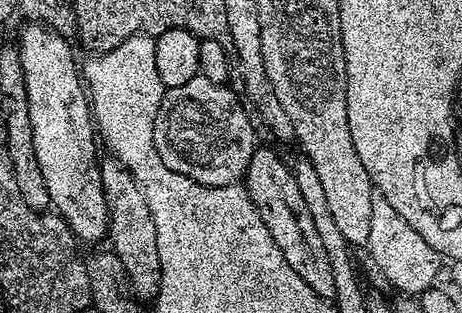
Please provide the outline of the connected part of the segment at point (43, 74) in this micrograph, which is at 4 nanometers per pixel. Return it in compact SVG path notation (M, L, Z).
M29 25L21 33L19 44L23 79L27 83L27 107L31 111L31 135L35 135L35 155L39 159L39 168L43 171L43 180L47 182L47 191L52 208L58 217L71 227L78 242L106 240L109 231L109 212L103 199L103 183L97 153L98 138L95 136L95 122L83 84L82 74L73 58L73 49L53 29L45 25Z

